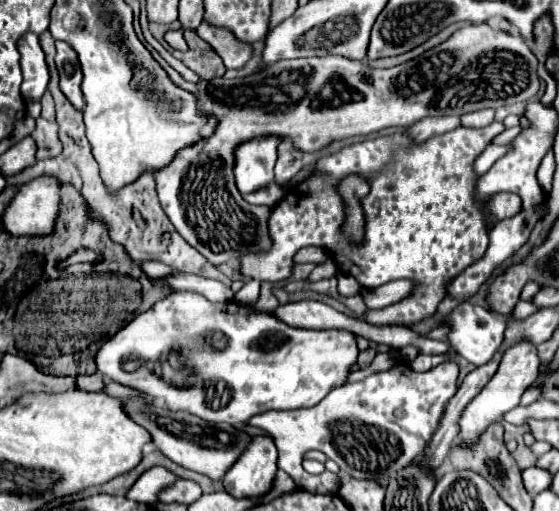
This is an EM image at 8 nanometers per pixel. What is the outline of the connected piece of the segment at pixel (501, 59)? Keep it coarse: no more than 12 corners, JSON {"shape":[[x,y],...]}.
{"shape":[[469,25],[407,63],[283,59],[169,79],[217,119],[151,171],[213,265],[271,249],[235,147],[301,151],[531,99],[521,35]]}

